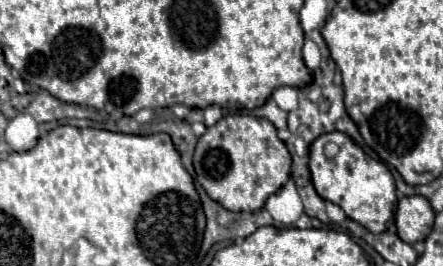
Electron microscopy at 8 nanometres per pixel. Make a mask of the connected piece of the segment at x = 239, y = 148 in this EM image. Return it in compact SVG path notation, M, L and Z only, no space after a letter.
M227 114L199 138L193 166L197 182L205 188L211 200L231 212L255 212L263 208L267 196L289 180L291 154L277 138L277 130L267 118Z

